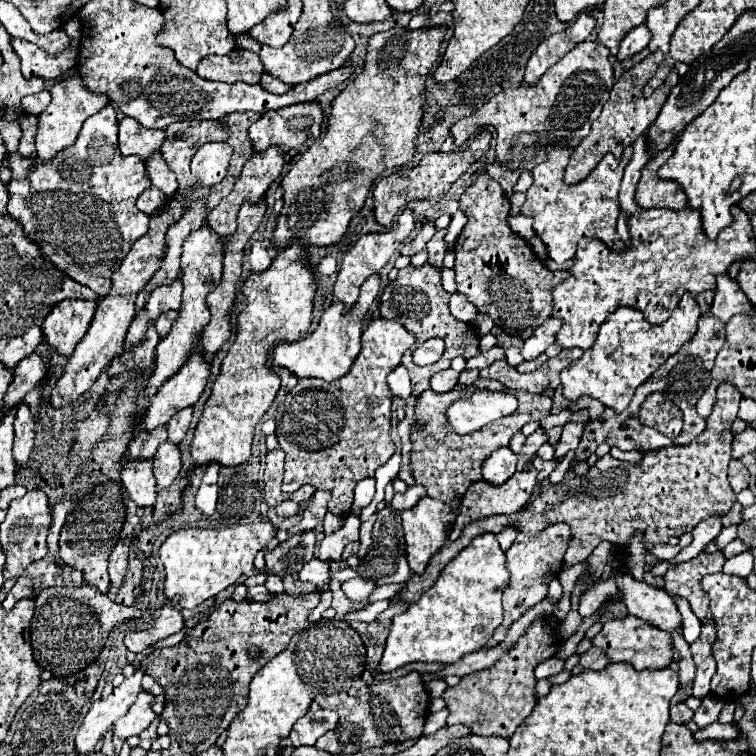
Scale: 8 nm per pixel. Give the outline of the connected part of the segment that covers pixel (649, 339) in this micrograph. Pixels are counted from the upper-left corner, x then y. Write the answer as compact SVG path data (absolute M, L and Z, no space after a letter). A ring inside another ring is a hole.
M684 293L678 307L670 315L670 319L662 325L650 325L640 311L630 307L620 307L614 311L606 323L602 323L600 333L594 345L584 351L584 355L566 367L560 375L564 397L576 403L580 397L588 395L600 399L606 407L614 411L624 411L636 391L670 355L674 355L686 341L696 333L696 323L700 317L698 303L690 293Z

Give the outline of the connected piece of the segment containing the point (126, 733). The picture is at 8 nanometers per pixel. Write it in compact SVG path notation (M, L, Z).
M142 691L138 695L138 699L134 701L134 705L130 707L130 711L114 723L114 727L112 727L114 737L126 741L132 735L140 735L156 717L156 713L150 707L152 699L154 699L154 695Z

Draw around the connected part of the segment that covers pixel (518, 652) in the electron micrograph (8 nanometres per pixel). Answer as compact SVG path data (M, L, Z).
M548 617L536 619L520 637L520 641L514 645L514 649L510 649L492 667L466 675L456 687L446 689L444 701L450 711L446 725L462 723L470 727L474 735L484 735L484 737L498 735L510 739L516 727L532 713L536 705L534 667L554 657L558 649L560 649L560 637L558 631L550 627Z

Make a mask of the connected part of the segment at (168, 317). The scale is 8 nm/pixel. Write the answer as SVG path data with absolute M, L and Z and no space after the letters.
M168 311L168 313L160 315L160 317L158 317L158 321L156 321L158 335L160 335L160 337L166 337L166 335L170 333L170 329L172 329L172 323L174 323L176 319L178 319L178 313L176 313L176 311Z

